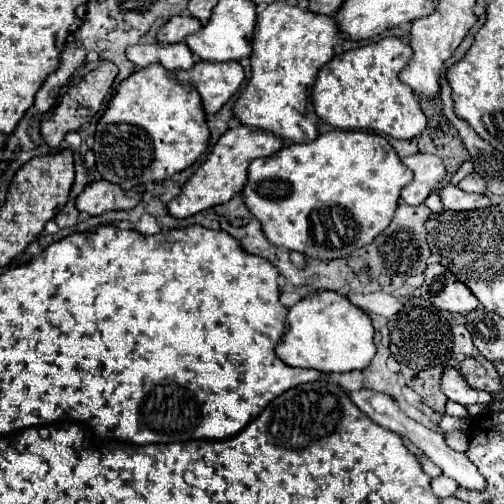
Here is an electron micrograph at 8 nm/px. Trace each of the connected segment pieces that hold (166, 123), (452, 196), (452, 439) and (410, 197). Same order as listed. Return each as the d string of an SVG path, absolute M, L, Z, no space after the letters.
M150 64L126 78L110 100L94 134L94 156L98 174L130 190L138 184L160 182L198 162L208 148L210 130L200 94L188 84L180 84L172 70Z
M448 184L440 190L440 198L446 210L452 212L466 212L466 210L476 210L476 208L486 208L490 206L490 198L488 196L480 196L480 194L468 194L462 192L460 188Z
M452 432L452 434L448 434L446 436L446 442L448 442L448 446L452 448L452 450L456 450L456 452L462 452L462 454L466 454L466 450L468 450L468 438L462 434L462 432Z
M434 154L406 156L404 164L408 168L412 168L414 180L412 180L412 184L408 184L402 190L402 200L410 206L418 206L432 194L436 184L444 180L446 166L444 166L442 158L438 158Z

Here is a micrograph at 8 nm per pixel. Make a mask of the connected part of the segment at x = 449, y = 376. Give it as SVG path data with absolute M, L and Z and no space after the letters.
M444 368L442 376L440 376L440 386L442 386L442 392L446 394L448 400L460 402L464 406L490 404L494 400L494 396L490 392L472 388L466 382L466 376L458 368Z

